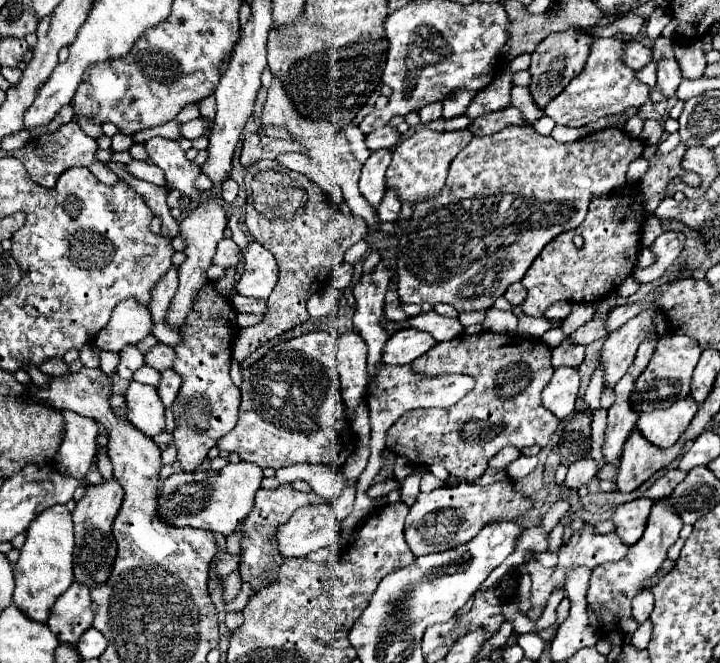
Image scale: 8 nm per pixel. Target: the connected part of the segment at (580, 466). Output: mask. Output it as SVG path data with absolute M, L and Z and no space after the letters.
M585 457L569 467L565 485L567 487L585 487L597 475L597 465L591 457Z

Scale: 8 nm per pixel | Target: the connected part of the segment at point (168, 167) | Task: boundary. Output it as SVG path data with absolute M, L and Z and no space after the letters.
M153 137L145 141L145 149L147 149L149 161L165 171L167 181L175 189L185 193L191 201L199 201L201 191L195 187L195 181L201 175L201 169L193 161L185 159L185 153L177 145L177 141Z

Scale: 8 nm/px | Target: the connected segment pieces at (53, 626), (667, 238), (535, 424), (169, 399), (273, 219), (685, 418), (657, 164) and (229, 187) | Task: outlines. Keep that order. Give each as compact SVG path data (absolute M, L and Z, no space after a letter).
M73 583L53 605L49 615L49 629L65 643L77 643L81 633L93 623L91 597L85 585Z
M665 231L665 233L661 233L653 241L653 245L649 247L649 251L653 251L653 255L655 255L655 263L647 269L635 269L637 281L649 283L649 281L659 279L675 263L675 259L683 251L685 239L687 237L685 237L683 231Z
M491 331L459 335L437 343L425 357L419 357L411 365L427 377L463 373L475 379L475 389L457 405L449 409L415 409L401 415L389 427L385 437L387 449L407 457L413 465L429 467L441 463L451 475L477 481L485 473L487 461L503 447L545 447L559 425L559 419L541 403L541 391L555 371L551 365L551 349L543 341Z
M167 369L161 373L161 385L157 387L157 391L159 391L159 397L165 407L173 405L181 385L183 385L183 379L179 377L179 373L175 369Z
M253 163L245 173L245 191L247 191L245 225L247 225L249 233L253 235L253 239L275 255L277 267L279 267L279 281L267 299L267 313L263 315L263 321L257 323L255 327L241 329L235 337L233 359L237 359L239 363L265 341L307 321L309 313L307 313L305 303L311 297L311 293L327 289L331 285L329 277L343 263L345 251L351 245L355 245L357 241L365 239L365 235L367 235L365 221L361 221L359 217L353 217L353 215L343 215L337 207L333 207L325 199L325 191L315 181L309 181L303 173L293 173L289 169L285 169L285 173L287 173L287 179L259 179L259 163Z
M685 397L675 401L669 409L653 409L653 413L643 413L637 421L637 429L657 447L673 447L697 415L697 409L699 405L693 397Z
M685 145L675 147L669 155L665 157L653 157L649 163L649 171L643 175L641 179L641 193L643 193L643 209L647 215L653 215L657 205L663 201L665 197L665 189L669 185L669 181L677 175L684 174L684 181L692 187L697 187L701 184L701 179L698 175L684 171L679 167L683 153L685 153Z
M227 177L227 179L223 181L223 199L225 199L227 203L233 203L235 197L237 197L237 193L239 193L239 185L237 185L231 177Z

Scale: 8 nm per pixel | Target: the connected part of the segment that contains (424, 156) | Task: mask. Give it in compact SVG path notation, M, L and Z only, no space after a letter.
M431 129L415 131L411 137L407 137L403 143L395 147L393 161L385 175L385 189L395 191L401 203L411 203L411 205L439 197L447 179L449 163L469 143L471 137L473 133L469 129L443 131L443 133L431 131Z

